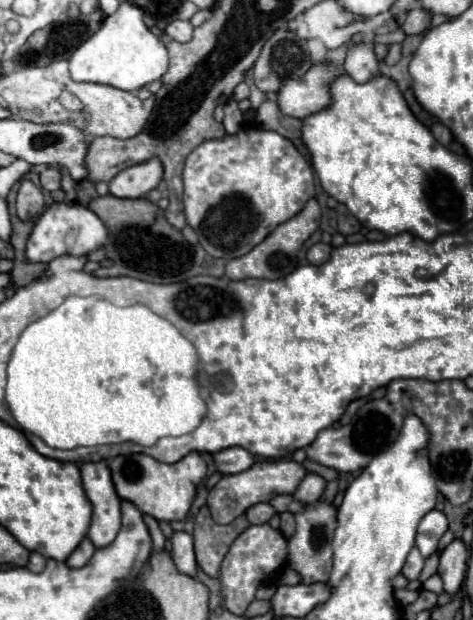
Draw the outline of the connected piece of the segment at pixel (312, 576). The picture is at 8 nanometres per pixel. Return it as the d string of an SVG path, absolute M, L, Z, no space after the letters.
M314 503L308 505L304 513L296 515L296 533L288 539L288 563L292 569L296 569L302 575L302 581L306 585L328 581L330 565L332 565L332 533L336 529L336 509L326 503Z

